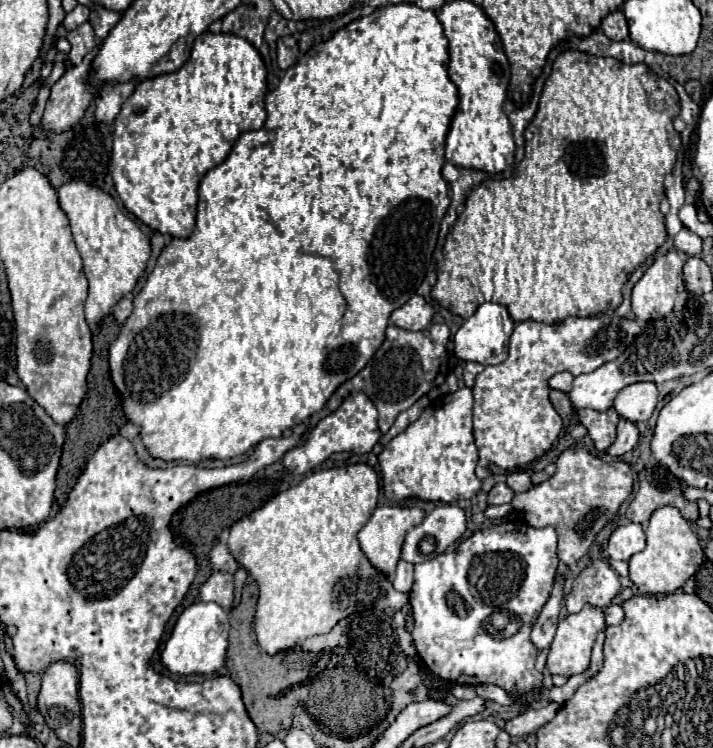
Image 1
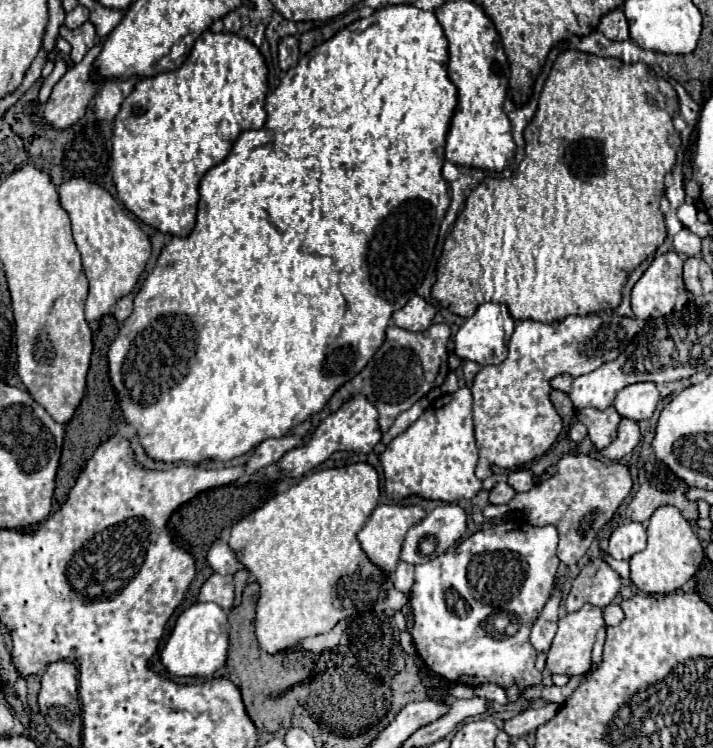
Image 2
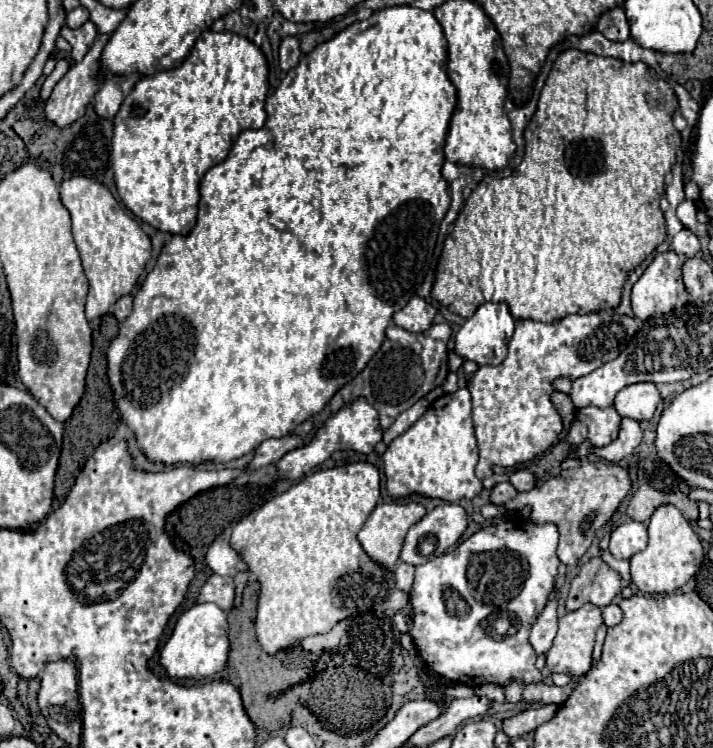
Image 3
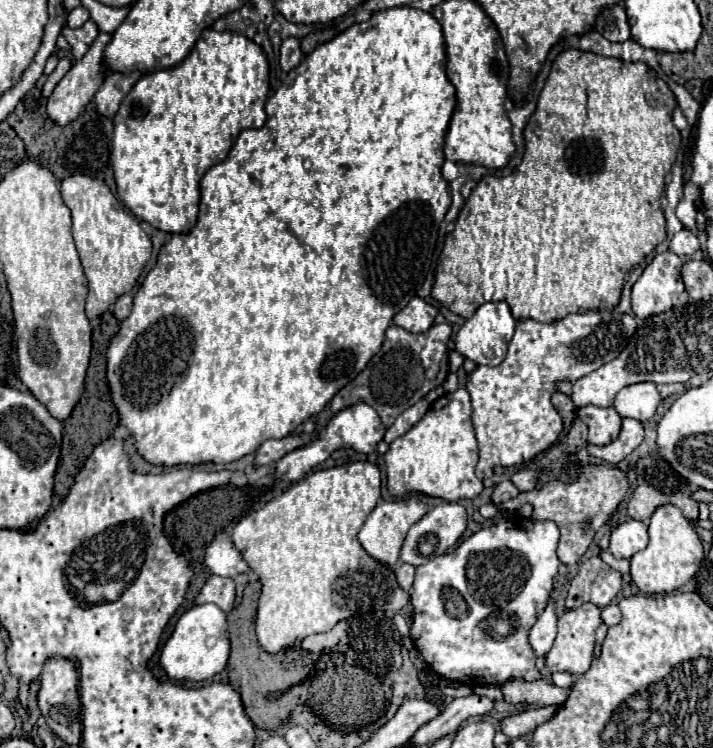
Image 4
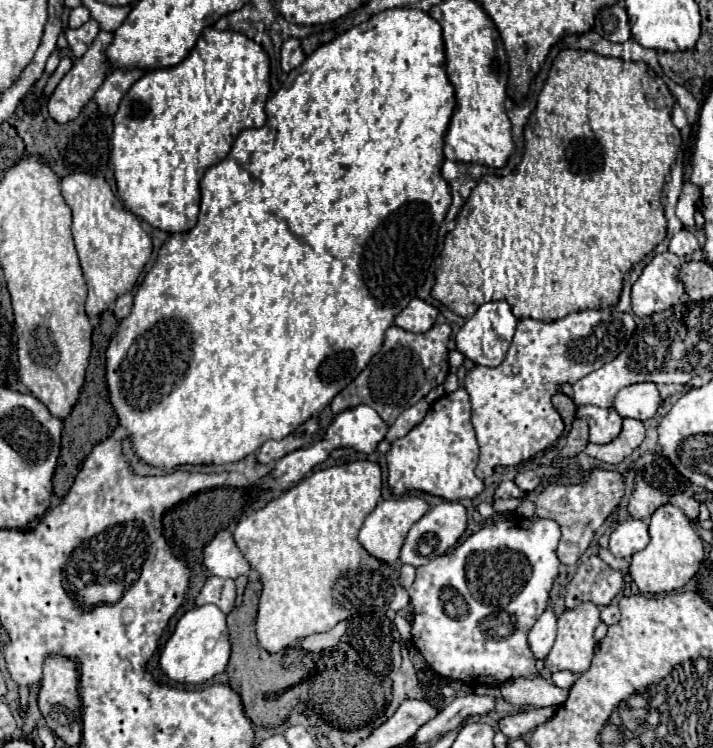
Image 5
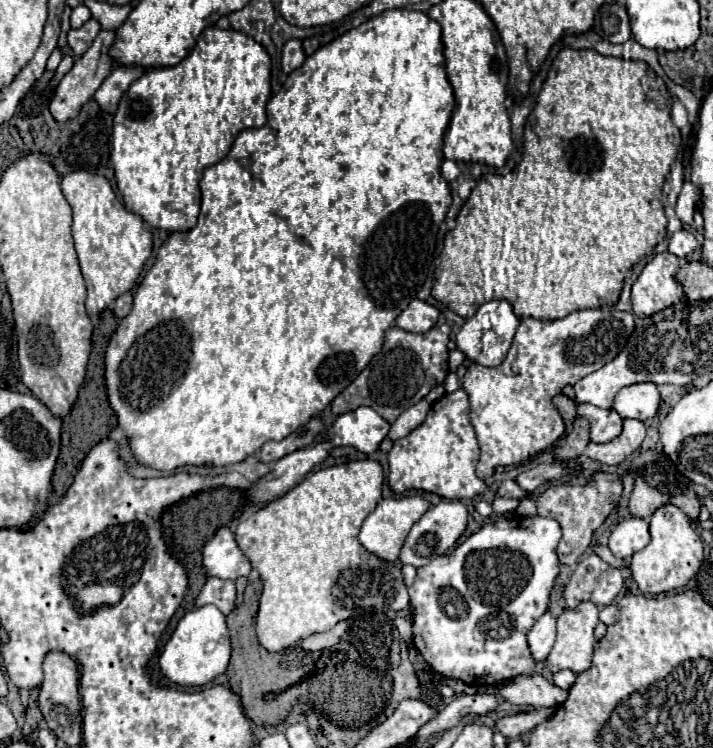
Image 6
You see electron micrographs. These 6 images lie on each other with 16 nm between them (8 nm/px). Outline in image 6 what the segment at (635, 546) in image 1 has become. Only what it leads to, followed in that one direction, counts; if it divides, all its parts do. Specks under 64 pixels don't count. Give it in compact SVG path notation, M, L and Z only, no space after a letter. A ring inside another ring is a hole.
M628 516L626 520L618 522L618 526L612 530L608 548L616 558L630 558L638 550L646 548L648 542L650 542L648 522L642 518Z

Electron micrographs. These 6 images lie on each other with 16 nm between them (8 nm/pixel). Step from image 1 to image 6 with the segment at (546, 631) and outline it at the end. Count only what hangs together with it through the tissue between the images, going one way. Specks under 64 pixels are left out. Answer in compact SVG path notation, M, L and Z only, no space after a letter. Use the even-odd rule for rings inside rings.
M546 610L528 632L528 644L534 660L546 660L556 638L556 618Z

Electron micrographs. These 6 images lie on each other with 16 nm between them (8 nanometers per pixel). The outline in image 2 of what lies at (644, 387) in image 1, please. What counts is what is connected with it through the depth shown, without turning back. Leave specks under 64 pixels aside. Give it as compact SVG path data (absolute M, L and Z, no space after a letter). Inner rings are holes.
M638 382L618 392L614 400L614 408L622 418L640 422L640 420L648 420L654 414L658 400L660 394L654 382Z

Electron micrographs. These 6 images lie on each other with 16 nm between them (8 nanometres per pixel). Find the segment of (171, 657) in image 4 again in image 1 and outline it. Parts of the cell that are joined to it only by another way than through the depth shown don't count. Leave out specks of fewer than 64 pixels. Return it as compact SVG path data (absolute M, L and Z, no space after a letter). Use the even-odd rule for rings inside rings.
M194 602L190 604L180 618L162 650L164 666L174 674L214 674L222 668L228 648L228 612L214 602Z

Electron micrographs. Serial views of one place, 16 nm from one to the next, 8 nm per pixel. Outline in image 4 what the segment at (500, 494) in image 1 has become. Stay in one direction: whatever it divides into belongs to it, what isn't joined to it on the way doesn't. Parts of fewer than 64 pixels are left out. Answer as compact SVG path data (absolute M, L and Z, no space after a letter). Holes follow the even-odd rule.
M504 480L500 484L496 484L494 492L492 492L492 502L498 504L498 502L504 502L504 500L510 500L510 498L516 498L520 492L516 490L516 486L510 482L510 480Z

